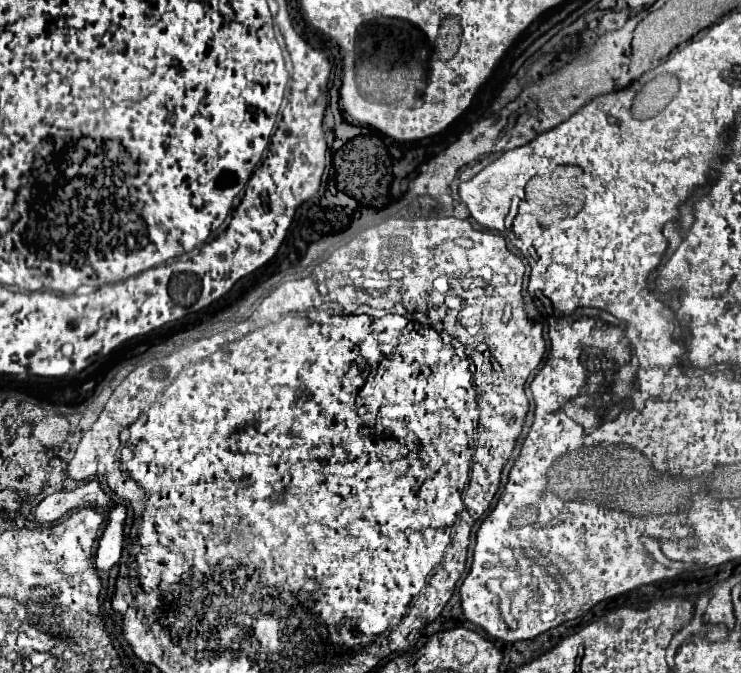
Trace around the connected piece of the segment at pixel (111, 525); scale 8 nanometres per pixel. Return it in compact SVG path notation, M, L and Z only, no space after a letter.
M114 506L112 518L108 520L102 536L102 544L98 544L96 550L96 568L98 570L110 570L122 556L124 548L124 536L122 536L122 522L126 518L126 510L122 506Z

